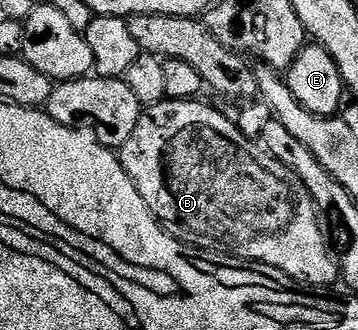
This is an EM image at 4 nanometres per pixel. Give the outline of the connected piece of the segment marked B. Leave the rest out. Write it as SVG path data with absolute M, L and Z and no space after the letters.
M166 98L164 103L157 103L153 107L142 110L139 125L135 125L135 133L127 137L125 146L120 148L119 158L123 169L131 177L135 189L143 197L143 201L151 209L154 216L161 220L165 229L174 239L180 240L186 245L196 247L198 250L216 252L216 247L225 253L232 253L238 259L252 259L256 263L266 263L272 267L283 269L292 279L297 279L311 287L318 289L329 289L333 282L339 279L339 263L331 250L330 240L327 238L326 228L323 226L320 214L311 193L303 185L303 181L291 169L287 169L282 163L260 147L259 144L250 141L243 132L238 129L236 122L225 115L220 115L213 107L208 107L202 101L193 99L170 99Z

